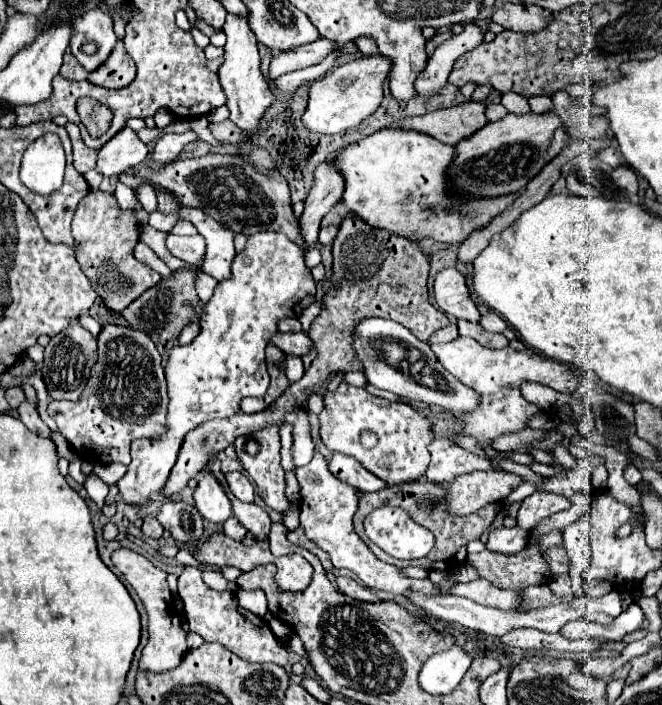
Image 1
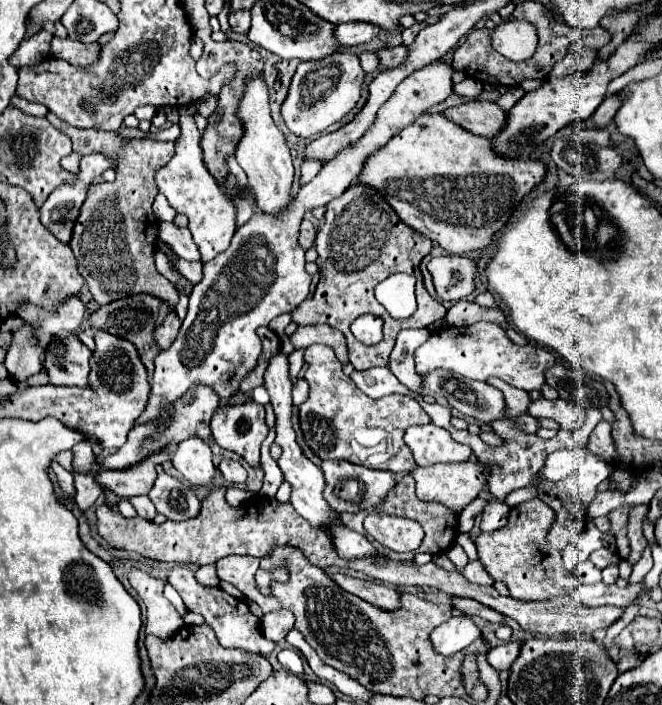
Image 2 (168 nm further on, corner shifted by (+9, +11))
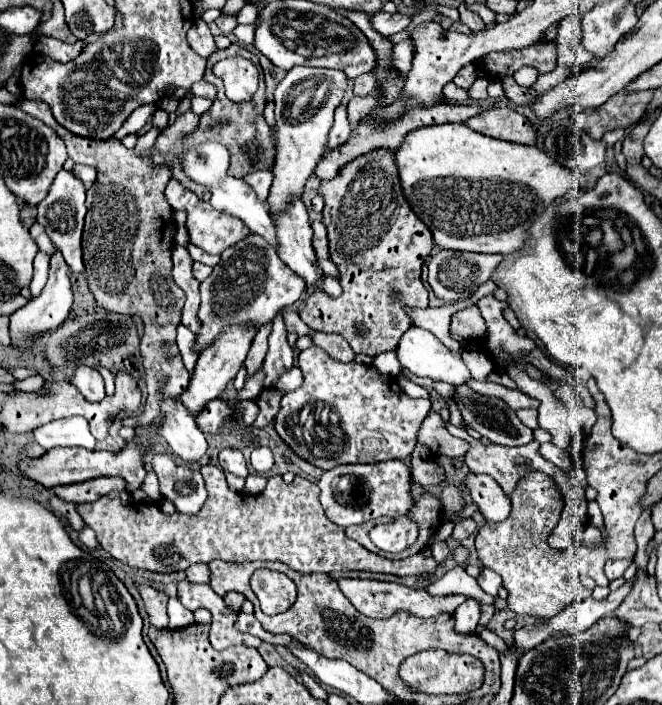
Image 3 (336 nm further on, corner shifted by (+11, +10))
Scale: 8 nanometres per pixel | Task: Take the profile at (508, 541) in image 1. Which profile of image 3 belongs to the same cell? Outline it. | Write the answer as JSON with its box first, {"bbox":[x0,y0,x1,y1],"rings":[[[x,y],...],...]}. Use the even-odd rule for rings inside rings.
{"bbox":[462,472,510,522],"rings":[[[470,472],[462,484],[468,488],[472,500],[478,504],[480,514],[488,522],[500,522],[508,518],[510,498],[502,494],[502,488],[494,482],[494,478]]]}

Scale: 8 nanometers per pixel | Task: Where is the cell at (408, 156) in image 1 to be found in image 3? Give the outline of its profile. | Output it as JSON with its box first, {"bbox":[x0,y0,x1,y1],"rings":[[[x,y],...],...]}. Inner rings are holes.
{"bbox":[394,124,594,254],"rings":[[[434,124],[422,126],[406,134],[400,148],[394,150],[394,162],[398,166],[400,186],[414,214],[430,228],[434,242],[446,250],[462,252],[488,252],[488,254],[510,254],[520,250],[526,240],[526,232],[552,200],[574,194],[594,184],[588,174],[564,170],[546,152],[536,146],[522,146],[470,130],[466,124]]]}

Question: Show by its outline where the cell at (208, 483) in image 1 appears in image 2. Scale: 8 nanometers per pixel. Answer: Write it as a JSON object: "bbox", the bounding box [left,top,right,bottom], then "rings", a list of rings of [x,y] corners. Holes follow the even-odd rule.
{"bbox":[172,437,214,485],"rings":[[[188,437],[186,441],[178,443],[172,465],[182,473],[182,477],[192,485],[210,485],[214,477],[214,465],[212,465],[212,451],[206,441],[200,437]]]}

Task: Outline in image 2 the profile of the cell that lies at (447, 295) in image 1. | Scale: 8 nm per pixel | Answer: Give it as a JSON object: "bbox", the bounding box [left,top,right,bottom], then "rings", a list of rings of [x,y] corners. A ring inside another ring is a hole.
{"bbox":[428,255,478,301],"rings":[[[440,255],[428,263],[440,301],[460,301],[474,293],[478,267],[470,257]]]}

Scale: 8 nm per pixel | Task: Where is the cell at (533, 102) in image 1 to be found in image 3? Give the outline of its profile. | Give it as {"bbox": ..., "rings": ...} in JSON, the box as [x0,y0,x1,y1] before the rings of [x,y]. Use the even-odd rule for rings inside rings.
{"bbox":[514,66,538,86],"rings":[[[526,66],[526,68],[520,68],[520,70],[516,70],[514,72],[514,80],[520,84],[520,86],[534,86],[534,82],[536,82],[536,78],[538,78],[538,72],[536,72],[536,68],[530,68],[530,66]]]}

